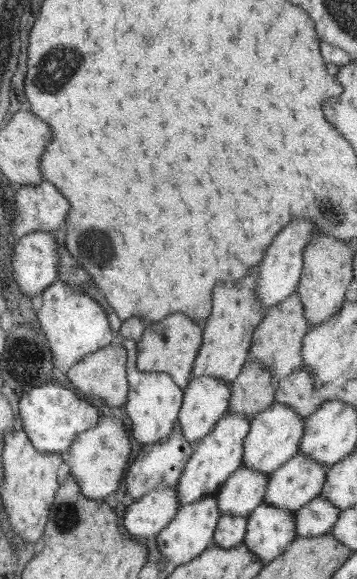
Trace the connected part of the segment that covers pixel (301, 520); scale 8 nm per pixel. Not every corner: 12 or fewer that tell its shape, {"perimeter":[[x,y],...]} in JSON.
{"perimeter":[[323,497],[297,511],[297,537],[321,537],[340,511]]}

